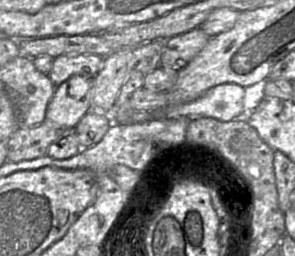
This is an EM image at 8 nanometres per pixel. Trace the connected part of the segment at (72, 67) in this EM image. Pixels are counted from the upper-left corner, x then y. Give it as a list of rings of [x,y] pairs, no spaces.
[[[92,54],[59,56],[54,59],[53,68],[48,77],[55,87],[72,76],[83,76],[93,80],[100,72],[103,62],[104,58]]]

